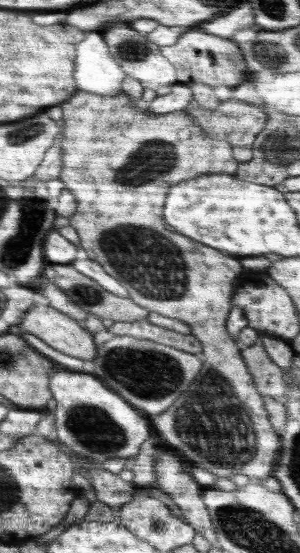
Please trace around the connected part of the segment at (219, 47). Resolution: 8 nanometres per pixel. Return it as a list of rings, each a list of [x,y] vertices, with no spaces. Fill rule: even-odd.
[[[192,29],[184,32],[176,43],[160,47],[161,54],[175,67],[177,82],[188,84],[191,81],[201,81],[208,85],[238,85],[246,81],[246,65],[242,52],[236,43],[220,39],[216,35],[208,35],[204,31]]]

